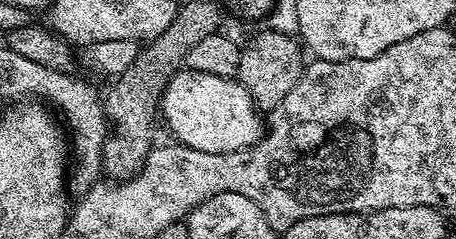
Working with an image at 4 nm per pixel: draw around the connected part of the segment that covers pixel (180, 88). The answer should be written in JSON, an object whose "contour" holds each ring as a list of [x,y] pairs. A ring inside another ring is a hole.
{"contour":[[[178,69],[170,76],[160,100],[161,118],[166,118],[166,127],[175,135],[183,147],[191,147],[204,153],[232,153],[252,147],[264,134],[264,119],[255,107],[248,89],[237,78],[212,77],[212,73],[200,73],[189,69]]]}

